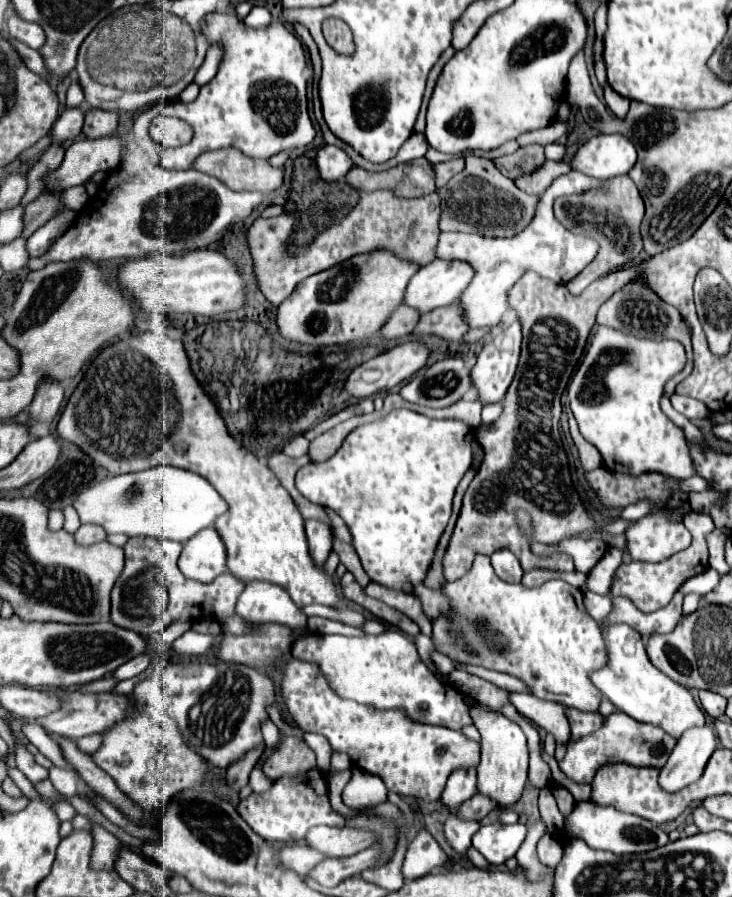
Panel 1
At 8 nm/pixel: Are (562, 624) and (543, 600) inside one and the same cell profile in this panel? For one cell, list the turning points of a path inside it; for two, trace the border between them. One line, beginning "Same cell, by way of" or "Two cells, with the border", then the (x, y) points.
Same cell, by way of (553, 613)

